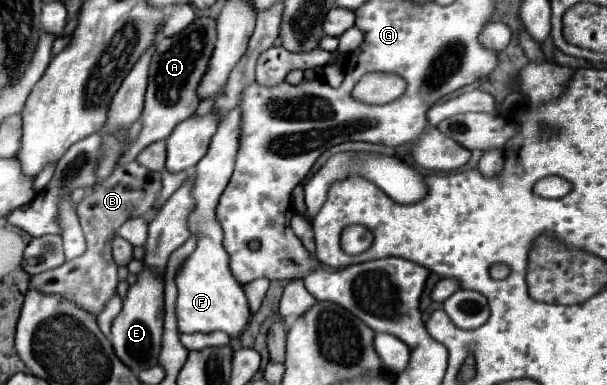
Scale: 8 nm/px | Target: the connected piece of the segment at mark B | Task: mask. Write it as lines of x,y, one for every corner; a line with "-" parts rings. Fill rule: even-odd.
138,162
124,164
116,168
106,180
100,180
78,204
78,220
86,236
86,252
70,262
64,262
60,268
30,276
30,288
42,294
58,294
68,302
76,304
78,308
86,310
92,316
98,316
106,302
116,294
118,274
116,264
112,260
112,240
116,238
118,228
136,216
144,216
152,210
154,200
162,190
162,176
160,172
152,172
142,168

